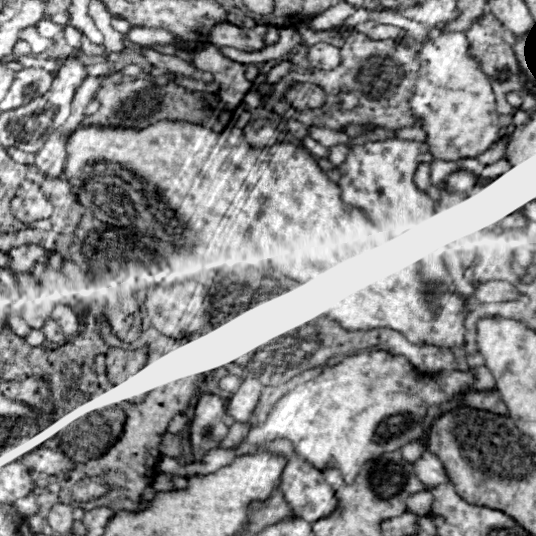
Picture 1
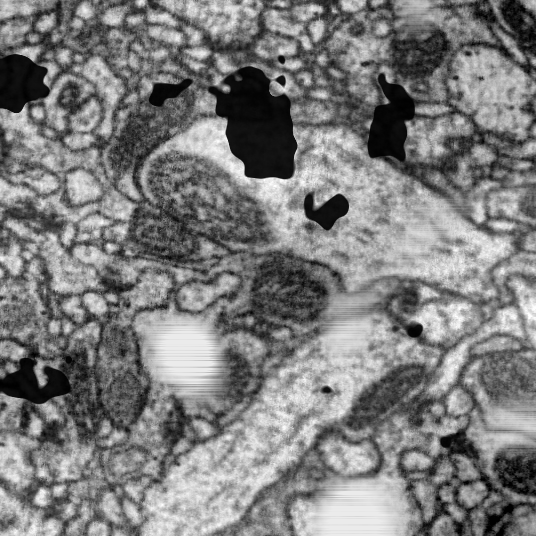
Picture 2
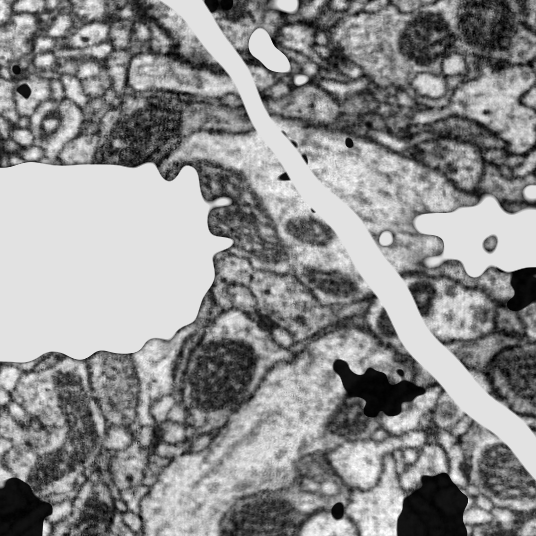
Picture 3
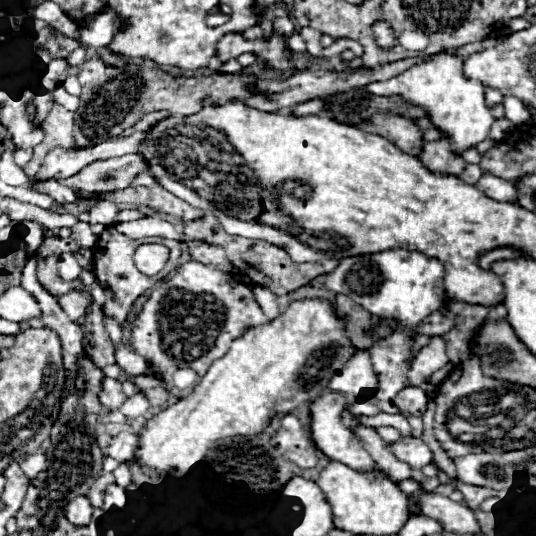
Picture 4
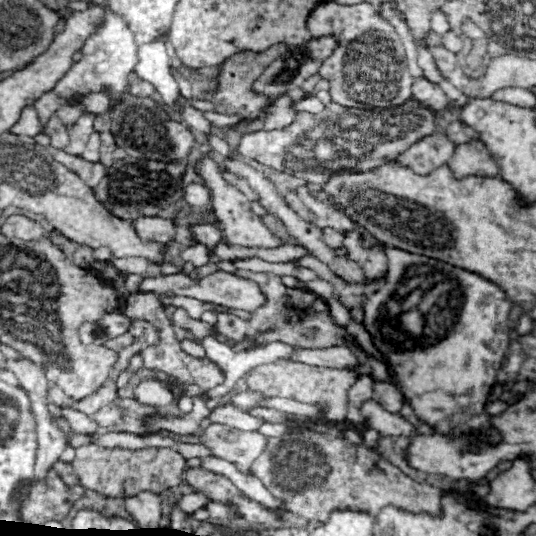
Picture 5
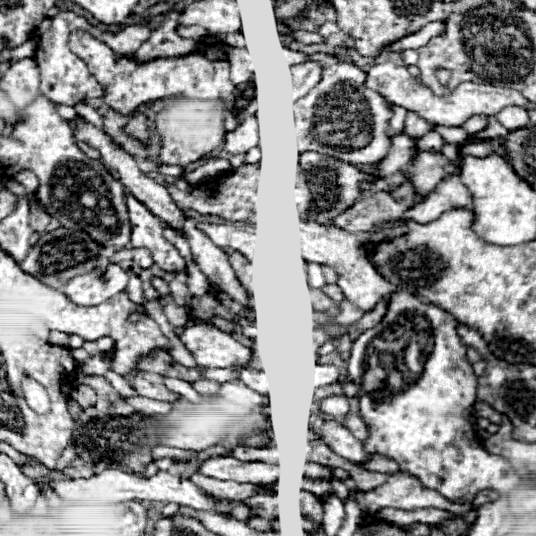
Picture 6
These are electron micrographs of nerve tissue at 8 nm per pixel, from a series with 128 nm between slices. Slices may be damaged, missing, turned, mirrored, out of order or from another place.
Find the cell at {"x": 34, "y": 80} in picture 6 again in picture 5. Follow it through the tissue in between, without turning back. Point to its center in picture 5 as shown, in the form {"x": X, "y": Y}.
{"x": 1, "y": 108}

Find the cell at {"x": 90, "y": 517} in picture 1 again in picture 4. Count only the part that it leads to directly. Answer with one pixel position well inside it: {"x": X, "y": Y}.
{"x": 121, "y": 447}

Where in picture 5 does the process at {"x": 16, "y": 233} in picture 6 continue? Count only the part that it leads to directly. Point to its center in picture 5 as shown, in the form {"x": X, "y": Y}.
{"x": 91, "y": 154}

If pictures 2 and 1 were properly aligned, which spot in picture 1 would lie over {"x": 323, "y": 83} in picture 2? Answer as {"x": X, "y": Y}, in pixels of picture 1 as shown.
{"x": 282, "y": 104}

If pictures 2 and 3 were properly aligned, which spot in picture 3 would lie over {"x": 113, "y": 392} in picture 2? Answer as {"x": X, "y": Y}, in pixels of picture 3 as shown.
{"x": 104, "y": 400}

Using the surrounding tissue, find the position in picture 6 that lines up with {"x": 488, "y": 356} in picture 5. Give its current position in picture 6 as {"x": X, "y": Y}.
{"x": 460, "y": 390}

